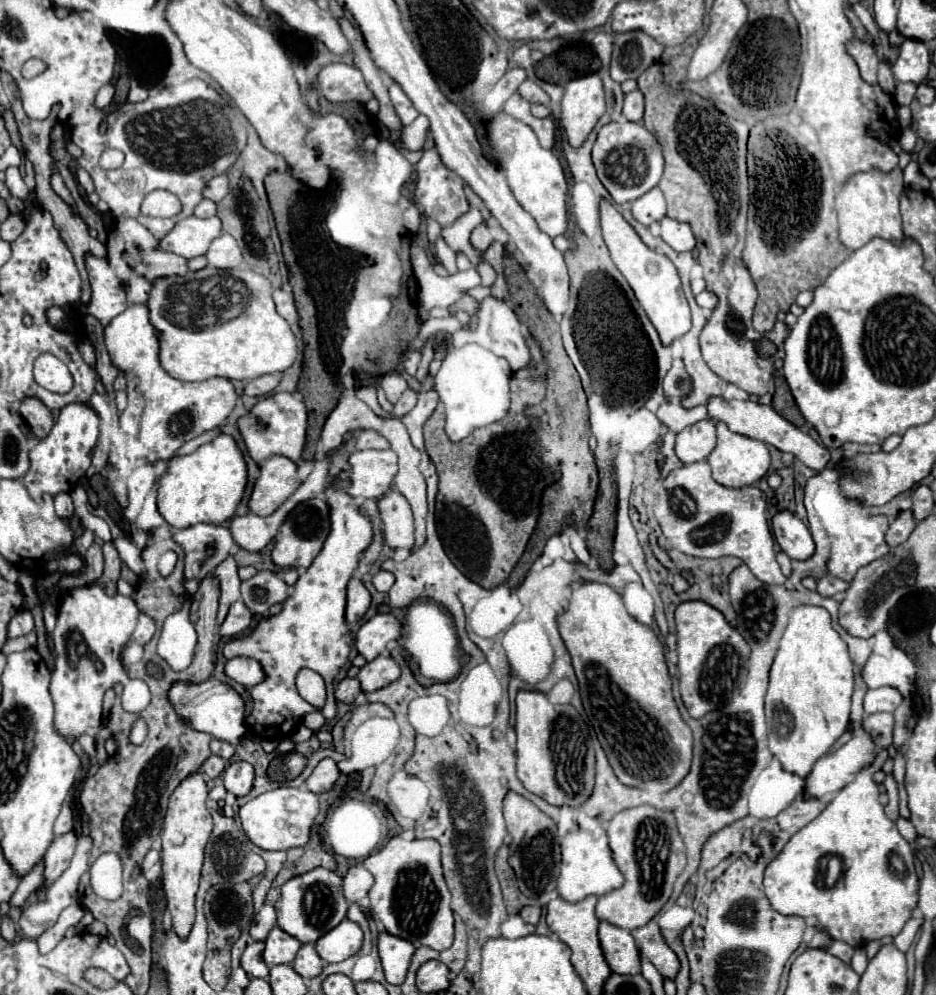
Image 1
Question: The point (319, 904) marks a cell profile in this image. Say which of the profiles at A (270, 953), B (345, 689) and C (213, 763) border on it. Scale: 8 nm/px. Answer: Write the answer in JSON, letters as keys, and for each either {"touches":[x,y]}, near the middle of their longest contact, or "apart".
{"A":{"touches":[290,934]},"B":"apart","C":"apart"}

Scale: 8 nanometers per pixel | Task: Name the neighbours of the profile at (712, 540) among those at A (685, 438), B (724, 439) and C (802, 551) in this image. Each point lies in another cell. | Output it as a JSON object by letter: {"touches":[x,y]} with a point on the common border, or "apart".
{"A":{"touches":[690,463]},"B":{"touches":[725,485]},"C":{"touches":[771,529]}}

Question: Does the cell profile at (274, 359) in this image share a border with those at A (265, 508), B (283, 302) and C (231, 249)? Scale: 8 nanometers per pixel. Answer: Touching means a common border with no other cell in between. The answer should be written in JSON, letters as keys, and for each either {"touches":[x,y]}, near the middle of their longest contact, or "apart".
{"A":"apart","B":{"touches":[278,313]},"C":{"touches":[224,269]}}

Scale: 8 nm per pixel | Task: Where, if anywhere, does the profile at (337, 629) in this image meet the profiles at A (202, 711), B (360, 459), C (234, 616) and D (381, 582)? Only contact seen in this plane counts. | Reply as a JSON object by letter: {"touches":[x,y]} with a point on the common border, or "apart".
{"A":{"touches":[245,726]},"B":{"touches":[349,493]},"C":{"touches":[242,634]},"D":"apart"}

